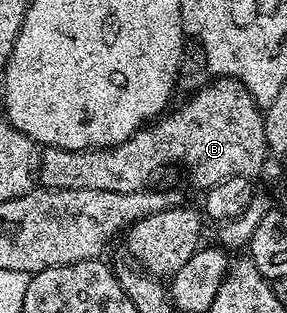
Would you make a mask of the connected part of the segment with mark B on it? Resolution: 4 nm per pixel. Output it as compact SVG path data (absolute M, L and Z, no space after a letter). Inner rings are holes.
M215 77L185 101L183 106L175 105L165 116L113 146L84 150L45 147L36 166L37 181L47 190L100 189L134 193L147 189L157 170L186 162L191 184L199 192L205 192L220 184L220 180L228 180L228 176L253 179L254 174L265 168L268 159L266 120L244 84L234 78Z

